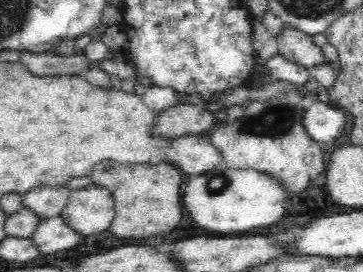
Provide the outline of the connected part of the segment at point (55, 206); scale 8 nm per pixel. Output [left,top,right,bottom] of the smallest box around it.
[22,186,70,218]

